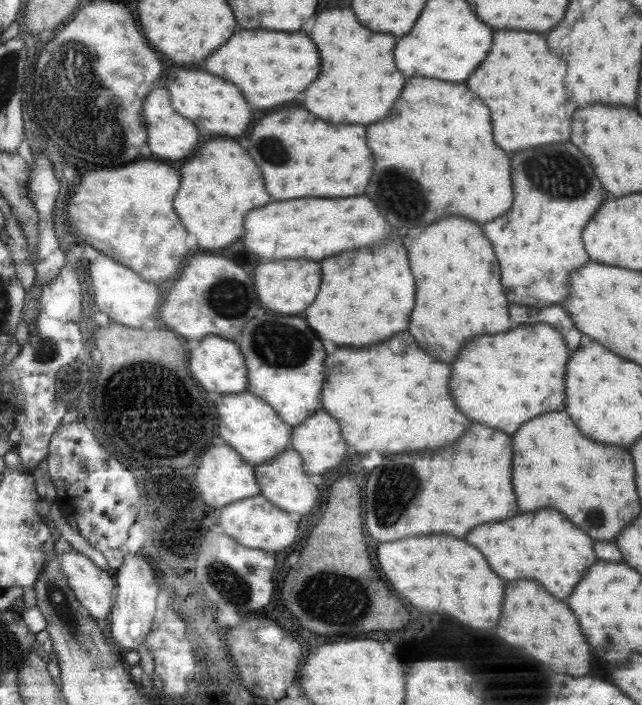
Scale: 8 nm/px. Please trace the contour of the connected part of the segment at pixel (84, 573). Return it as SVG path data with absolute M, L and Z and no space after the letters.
M76 550L64 553L60 558L61 571L77 599L98 620L108 621L116 606L114 572L98 568L85 553Z

